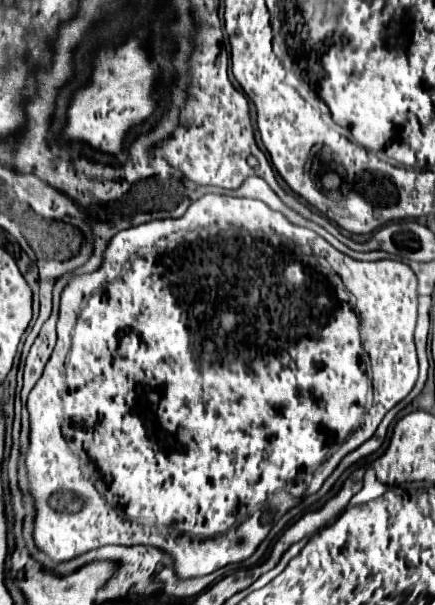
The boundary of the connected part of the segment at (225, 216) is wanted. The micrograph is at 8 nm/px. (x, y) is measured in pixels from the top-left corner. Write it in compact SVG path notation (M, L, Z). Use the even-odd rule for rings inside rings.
M215 195L213 198L208 197L192 203L186 213L177 219L149 221L135 229L119 231L103 251L103 263L97 271L75 275L69 279L69 283L61 291L57 345L45 367L43 377L29 393L27 401L31 431L29 447L25 451L25 467L29 477L29 493L35 505L33 541L37 549L43 551L53 563L71 561L103 545L157 547L173 559L173 569L181 579L203 577L229 563L241 563L255 553L257 545L267 537L279 517L283 517L283 513L287 513L303 497L321 489L323 481L339 465L339 459L343 459L347 453L351 453L369 437L373 437L385 413L413 389L419 374L417 351L413 343L413 329L417 319L415 273L409 265L393 259L349 259L349 275L345 275L349 279L343 279L343 275L339 275L335 267L325 261L325 257L313 255L311 247L315 249L315 235L317 233L305 227L293 225L283 213L273 211L263 201ZM276 233L281 239L279 243L285 245L283 249L275 245ZM298 251L306 255L306 263L298 259ZM365 353L369 355L373 369L373 405L369 409L367 391L371 379L369 367L365 363ZM171 385L183 385L183 391L187 385L187 397L191 397L191 401L185 401L185 405L183 401L167 401L165 413L161 413L163 393L171 393Z

